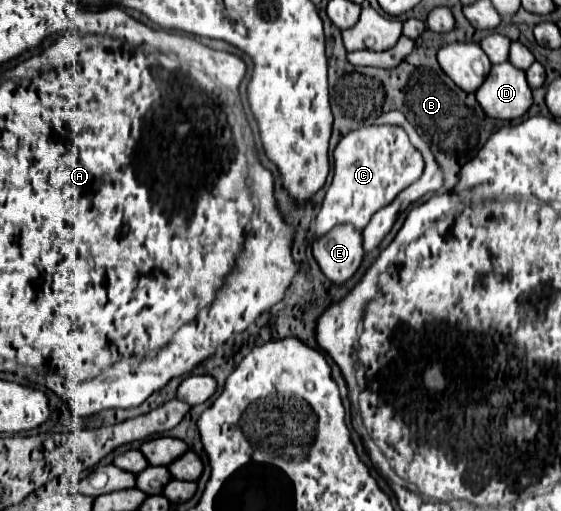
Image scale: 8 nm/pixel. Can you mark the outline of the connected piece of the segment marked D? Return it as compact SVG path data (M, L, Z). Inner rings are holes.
M508 63L492 65L490 75L478 87L476 99L494 119L516 119L532 105L532 91L522 69Z

